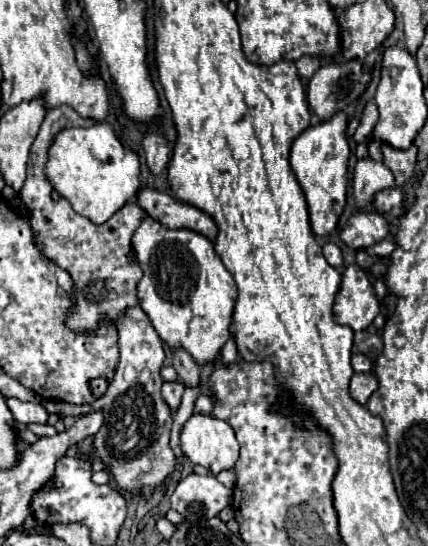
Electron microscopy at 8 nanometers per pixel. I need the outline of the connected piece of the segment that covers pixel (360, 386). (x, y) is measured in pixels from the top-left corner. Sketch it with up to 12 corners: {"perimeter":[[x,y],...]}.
{"perimeter":[[372,372],[354,374],[350,396],[360,404],[378,388]]}

